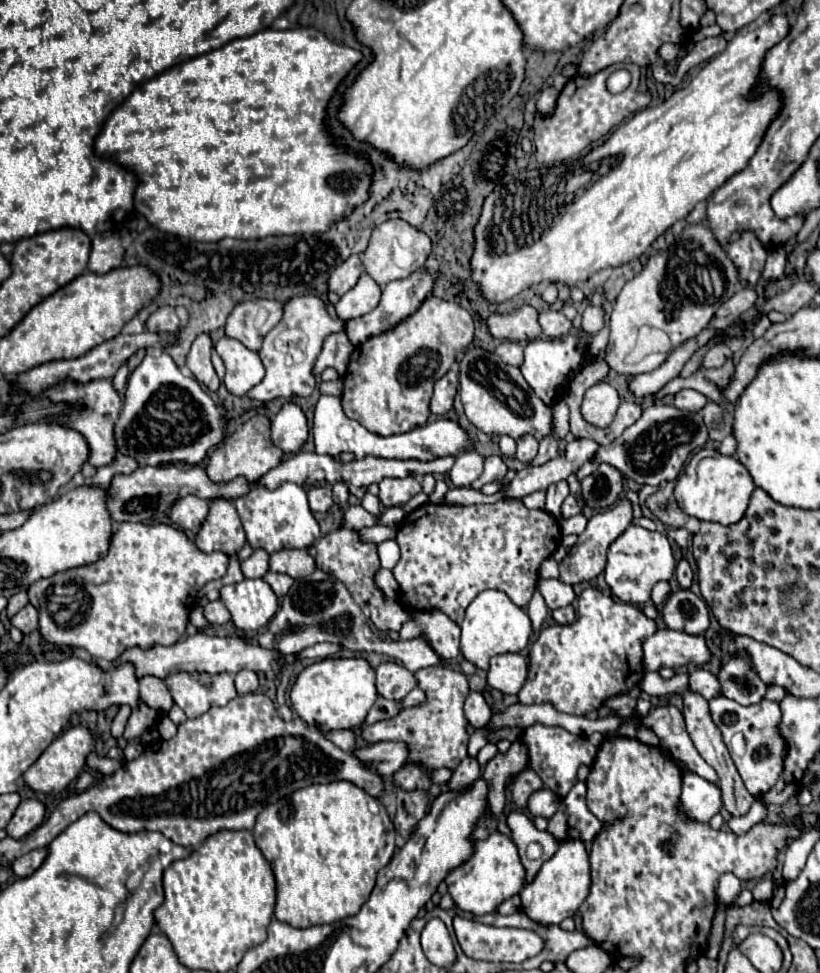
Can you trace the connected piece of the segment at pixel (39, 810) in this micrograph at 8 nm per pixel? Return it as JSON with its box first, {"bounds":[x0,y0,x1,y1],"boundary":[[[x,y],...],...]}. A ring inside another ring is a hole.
{"bounds":[6,800,44,840],"boundary":[[[22,800],[10,824],[6,826],[6,832],[8,836],[20,840],[32,830],[36,830],[42,822],[44,822],[44,804],[40,800]]]}

